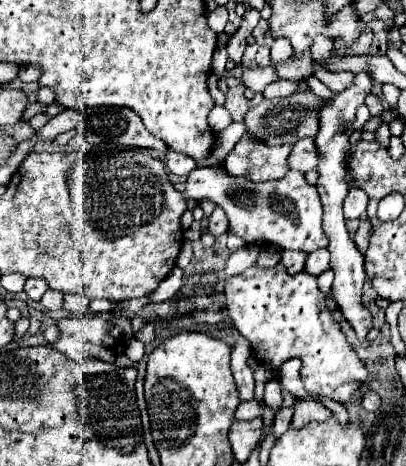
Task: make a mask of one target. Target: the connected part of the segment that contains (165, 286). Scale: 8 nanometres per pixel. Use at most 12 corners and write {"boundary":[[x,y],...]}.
{"boundary":[[183,270],[173,272],[147,296],[149,302],[165,302],[181,288]]}

